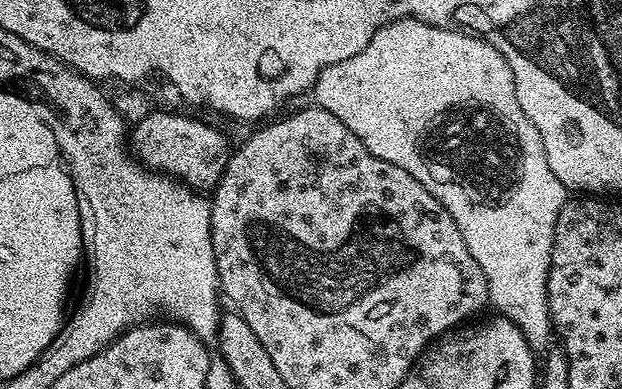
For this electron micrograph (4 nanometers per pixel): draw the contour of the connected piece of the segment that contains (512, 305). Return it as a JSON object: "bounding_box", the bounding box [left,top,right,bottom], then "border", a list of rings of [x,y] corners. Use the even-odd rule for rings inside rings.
{"bounding_box":[312,18,568,351],"border":[[[402,18],[398,22],[389,22],[387,26],[380,27],[376,32],[376,36],[372,36],[368,48],[364,48],[356,56],[352,56],[340,64],[332,64],[328,68],[324,68],[324,72],[320,72],[320,76],[314,82],[312,87],[312,95],[313,94],[313,101],[317,106],[324,108],[328,112],[332,112],[332,116],[336,116],[336,120],[340,120],[344,123],[345,126],[364,144],[364,148],[368,148],[368,152],[372,152],[372,156],[376,156],[380,160],[388,160],[388,164],[396,164],[396,168],[404,168],[404,172],[408,172],[408,176],[420,180],[420,184],[424,184],[424,188],[428,188],[428,192],[432,192],[432,196],[436,196],[436,200],[440,200],[440,204],[444,204],[446,213],[452,216],[456,228],[460,228],[460,236],[464,236],[464,244],[468,248],[468,252],[472,252],[472,260],[476,260],[476,264],[480,264],[480,268],[484,272],[486,283],[488,284],[488,292],[490,293],[488,299],[489,305],[491,307],[494,305],[495,308],[498,309],[495,311],[497,311],[501,317],[507,318],[512,324],[516,324],[516,328],[520,328],[520,332],[526,337],[526,342],[532,351],[545,351],[552,342],[552,323],[550,320],[550,309],[548,308],[548,272],[550,271],[550,261],[552,260],[552,240],[554,239],[554,233],[556,232],[556,216],[560,216],[560,208],[564,208],[564,204],[568,201],[568,191],[564,184],[560,184],[560,180],[556,180],[556,176],[552,176],[552,168],[548,168],[548,156],[544,152],[544,144],[540,140],[540,132],[536,132],[532,120],[528,120],[528,116],[524,116],[524,108],[520,108],[520,100],[516,100],[514,77],[501,52],[499,52],[496,47],[488,45],[485,38],[475,36],[473,33],[463,32],[458,28],[430,26],[427,22],[418,22],[415,18]]]}

